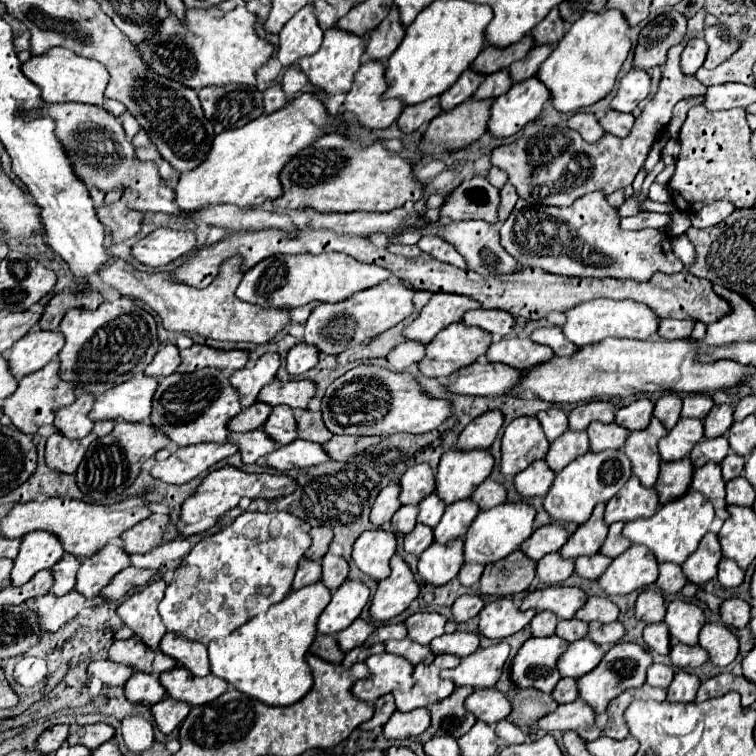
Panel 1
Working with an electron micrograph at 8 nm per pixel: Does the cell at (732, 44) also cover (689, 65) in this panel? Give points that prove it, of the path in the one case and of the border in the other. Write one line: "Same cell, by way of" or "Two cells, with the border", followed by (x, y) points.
Two cells, with the border (702, 36), (706, 39), (706, 42), (709, 46), (704, 65)

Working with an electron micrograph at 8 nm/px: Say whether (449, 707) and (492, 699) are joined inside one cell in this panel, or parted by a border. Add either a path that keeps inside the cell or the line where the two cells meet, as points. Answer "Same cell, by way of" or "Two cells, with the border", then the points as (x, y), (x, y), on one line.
Two cells, with the border (473, 689), (473, 692), (466, 698), (464, 706), (468, 712), (471, 712), (476, 717), (477, 721)

